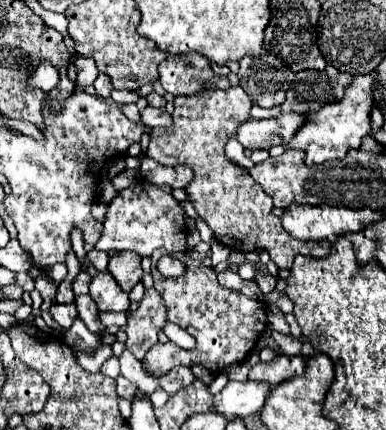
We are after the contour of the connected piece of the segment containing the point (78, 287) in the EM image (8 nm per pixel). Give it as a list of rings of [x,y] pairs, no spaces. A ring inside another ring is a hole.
[[[80,270],[80,272],[78,272],[78,276],[74,278],[74,284],[72,284],[74,294],[76,294],[76,296],[80,296],[80,294],[88,294],[90,280],[92,280],[92,276],[90,276],[86,270]]]

